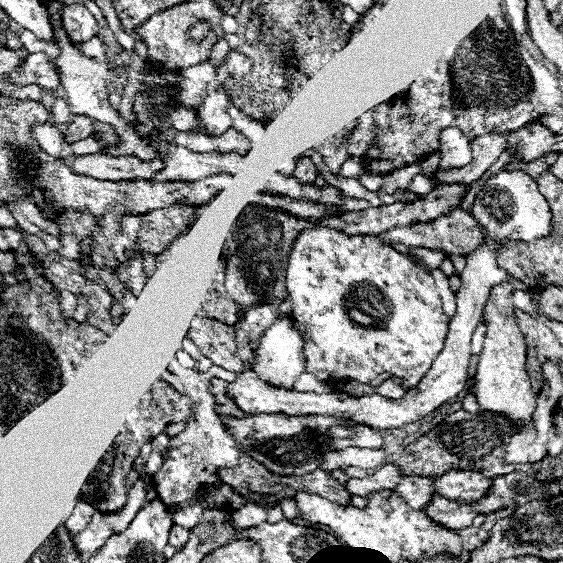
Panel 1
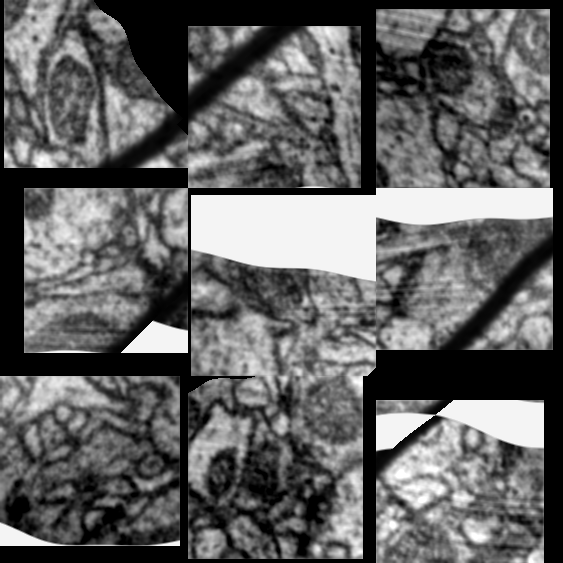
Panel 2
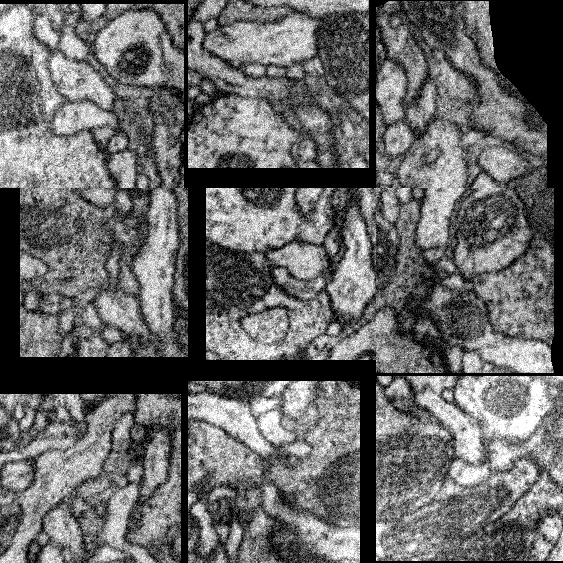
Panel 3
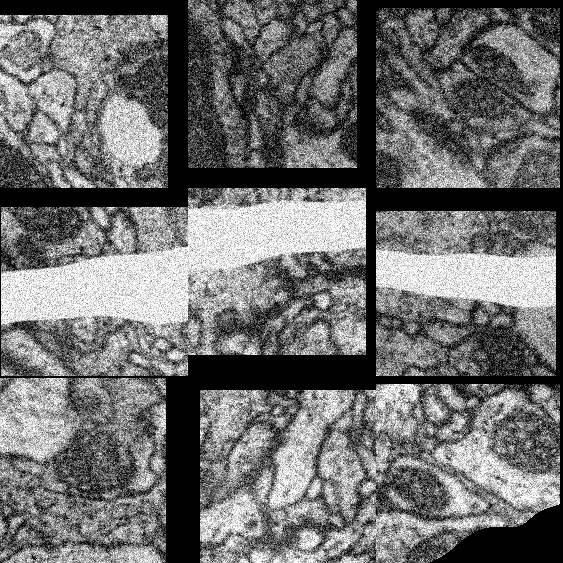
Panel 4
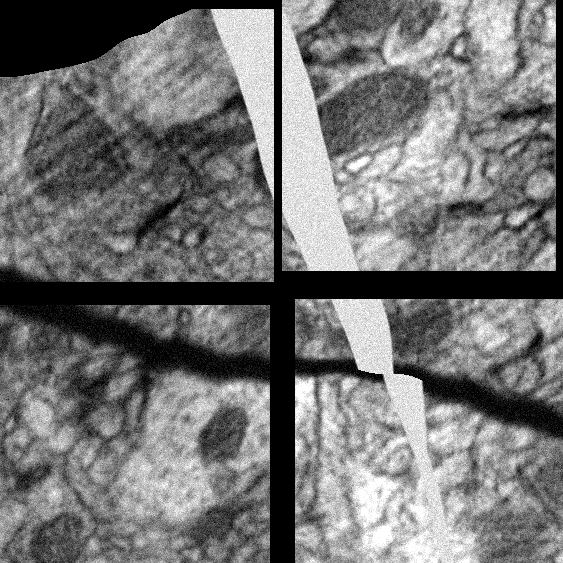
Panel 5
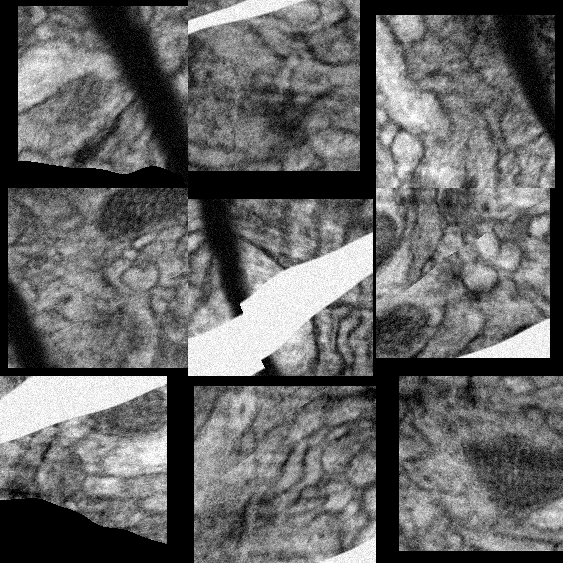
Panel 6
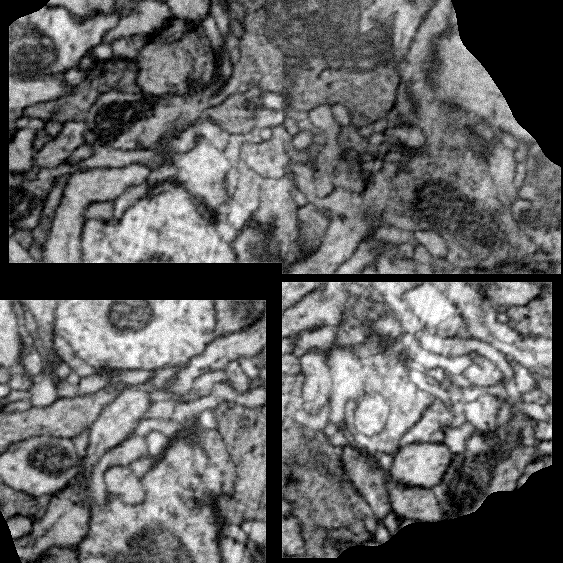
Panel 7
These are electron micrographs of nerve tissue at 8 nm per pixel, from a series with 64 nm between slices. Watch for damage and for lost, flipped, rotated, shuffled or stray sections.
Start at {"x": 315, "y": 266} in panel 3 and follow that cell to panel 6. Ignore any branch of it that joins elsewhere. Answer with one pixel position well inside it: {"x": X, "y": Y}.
{"x": 500, "y": 193}

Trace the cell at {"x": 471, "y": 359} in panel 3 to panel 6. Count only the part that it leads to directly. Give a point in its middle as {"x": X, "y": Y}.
{"x": 390, "y": 132}

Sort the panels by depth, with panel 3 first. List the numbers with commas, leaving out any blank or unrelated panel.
3, 1, 7, 6, 5, 2, 4

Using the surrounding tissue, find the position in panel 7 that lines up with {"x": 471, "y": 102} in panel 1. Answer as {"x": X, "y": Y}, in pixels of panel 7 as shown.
{"x": 148, "y": 534}

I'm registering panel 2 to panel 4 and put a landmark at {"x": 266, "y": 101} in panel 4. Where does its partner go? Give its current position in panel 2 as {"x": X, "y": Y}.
{"x": 159, "y": 464}

